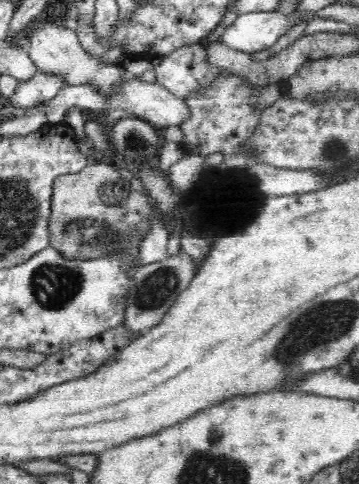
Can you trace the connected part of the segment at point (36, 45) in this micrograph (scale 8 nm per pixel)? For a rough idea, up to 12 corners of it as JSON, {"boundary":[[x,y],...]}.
{"boundary":[[30,23],[30,59],[65,86],[116,97],[132,75],[67,27]]}

